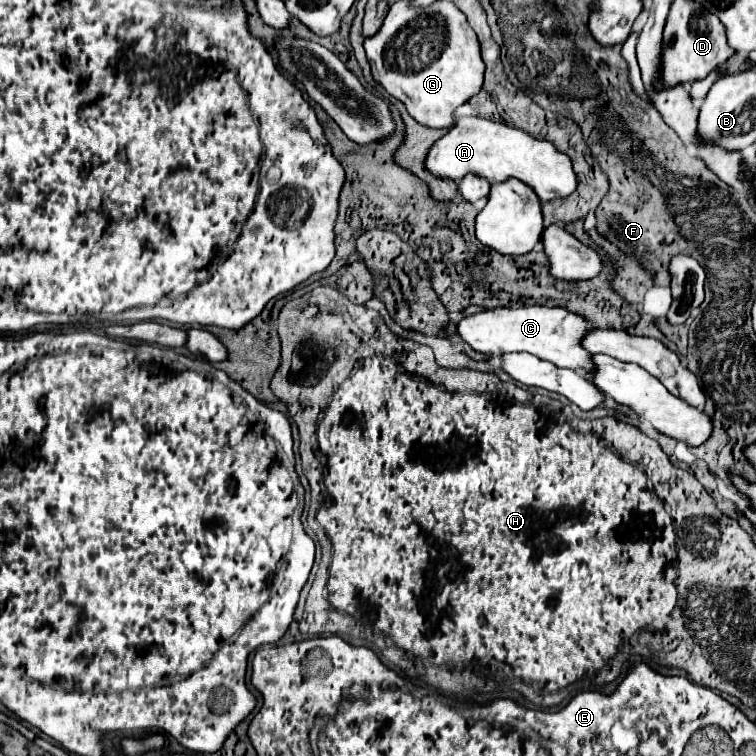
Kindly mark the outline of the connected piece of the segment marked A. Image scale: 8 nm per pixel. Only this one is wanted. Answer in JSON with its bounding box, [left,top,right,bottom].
[425,115,577,201]

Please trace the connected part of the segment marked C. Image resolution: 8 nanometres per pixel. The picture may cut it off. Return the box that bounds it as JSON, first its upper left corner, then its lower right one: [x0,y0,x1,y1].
[455,305,593,371]

